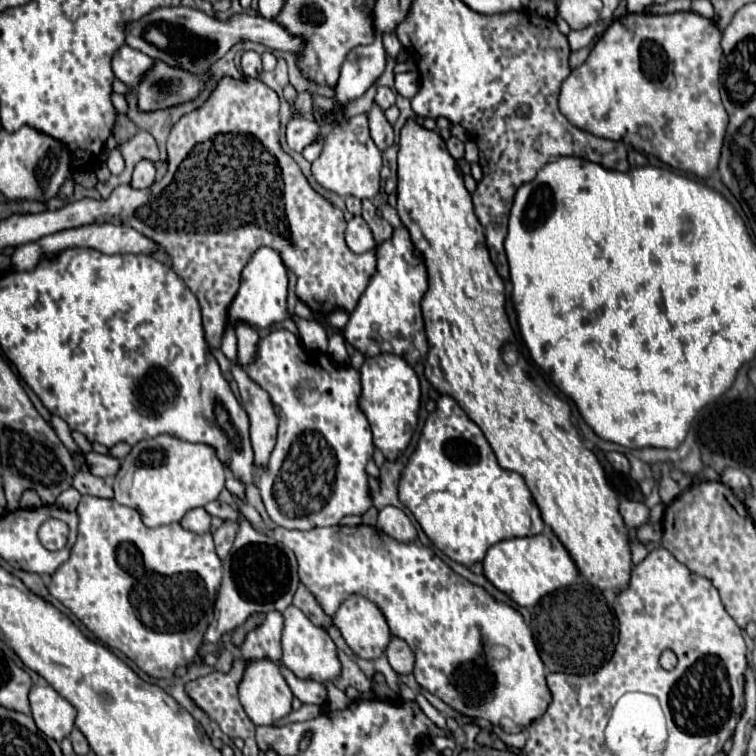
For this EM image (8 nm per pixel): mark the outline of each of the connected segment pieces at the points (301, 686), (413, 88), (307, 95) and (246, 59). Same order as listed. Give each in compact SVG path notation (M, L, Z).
M279 664L279 670L281 670L281 674L285 676L291 692L293 692L303 704L317 704L317 706L323 706L323 704L325 704L325 700L327 700L325 684L295 678L295 674L293 674L291 670L287 670L287 666L283 666L283 664Z
M415 70L395 74L395 90L405 98L413 98L419 90L419 74Z
M309 90L301 92L297 96L297 100L295 100L295 108L301 110L301 112L311 112L311 108L313 108L313 94Z
M243 52L241 70L247 78L257 78L261 74L261 56L257 52Z

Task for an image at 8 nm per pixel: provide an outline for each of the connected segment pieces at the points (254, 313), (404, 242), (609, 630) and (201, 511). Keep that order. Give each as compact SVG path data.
M259 248L249 260L249 264L243 268L241 286L229 306L229 324L247 322L255 328L269 328L287 318L287 268L275 250Z
M399 228L393 232L393 238L377 246L377 272L369 280L367 290L359 298L357 308L351 312L347 326L343 328L345 340L355 346L363 356L377 356L377 354L397 354L405 358L407 362L415 364L413 352L419 352L419 358L423 360L427 354L427 340L425 340L425 328L423 328L423 316L421 316L421 300L427 292L427 270L421 258L413 254L413 242L409 238L409 232L405 228Z
M581 580L567 588L555 590L537 602L533 608L533 636L539 656L549 672L581 676L597 672L611 660L615 642L619 640L619 628L615 612L607 604L603 592Z
M195 508L195 510L189 510L181 524L191 530L191 532L197 532L197 534L203 534L203 532L209 532L209 526L211 526L211 516L207 514L205 508Z

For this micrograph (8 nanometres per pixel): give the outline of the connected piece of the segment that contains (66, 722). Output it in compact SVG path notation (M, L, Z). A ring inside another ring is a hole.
M49 684L33 686L29 700L33 720L45 736L61 742L71 734L75 722L75 708Z

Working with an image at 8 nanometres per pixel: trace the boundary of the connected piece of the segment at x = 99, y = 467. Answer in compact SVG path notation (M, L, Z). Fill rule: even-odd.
M85 452L85 460L87 460L87 468L93 476L99 478L107 478L107 476L115 476L121 460L115 456L107 456L107 454L97 454L97 452Z

